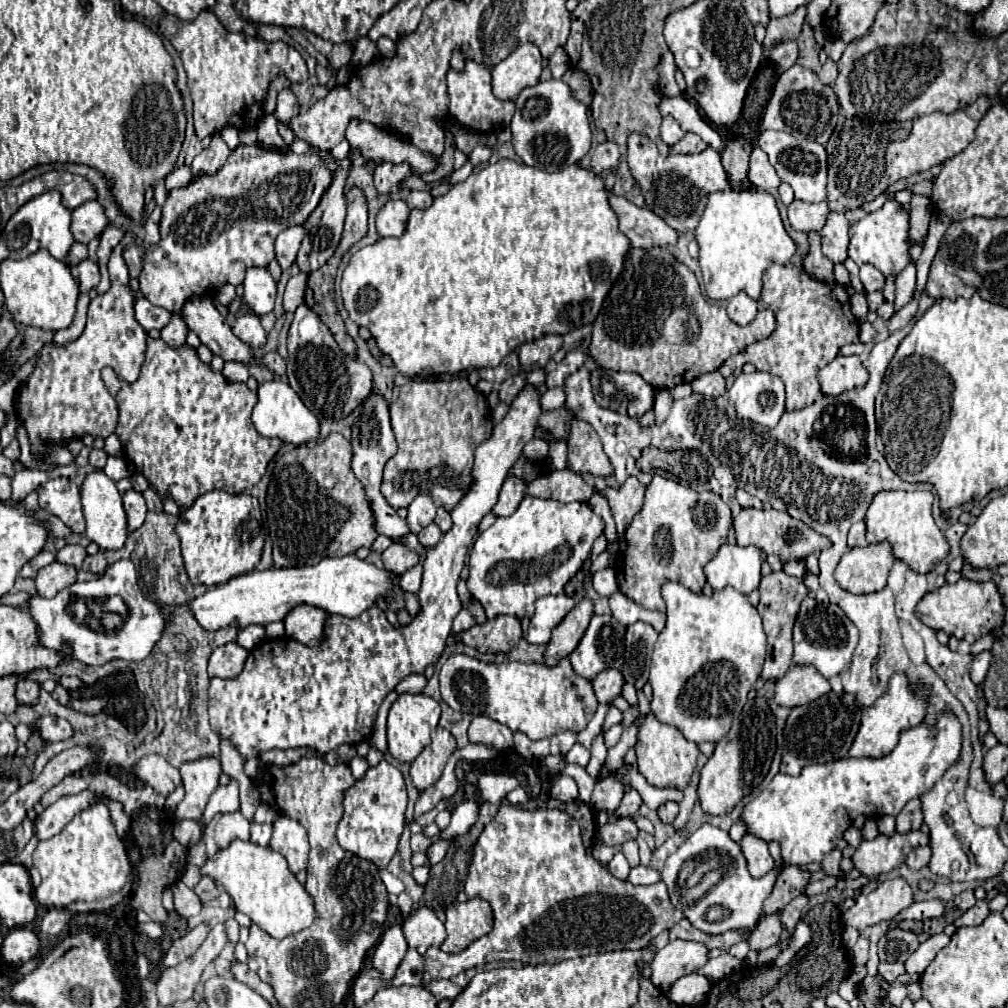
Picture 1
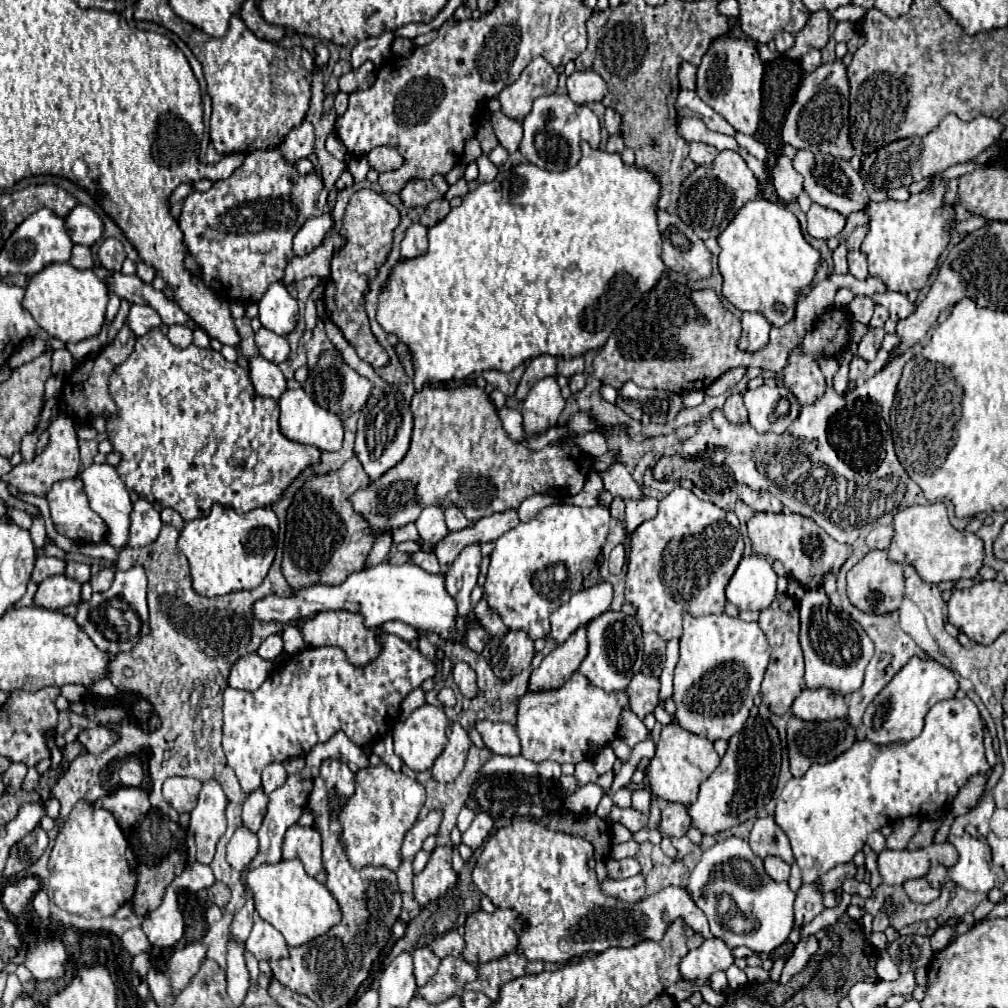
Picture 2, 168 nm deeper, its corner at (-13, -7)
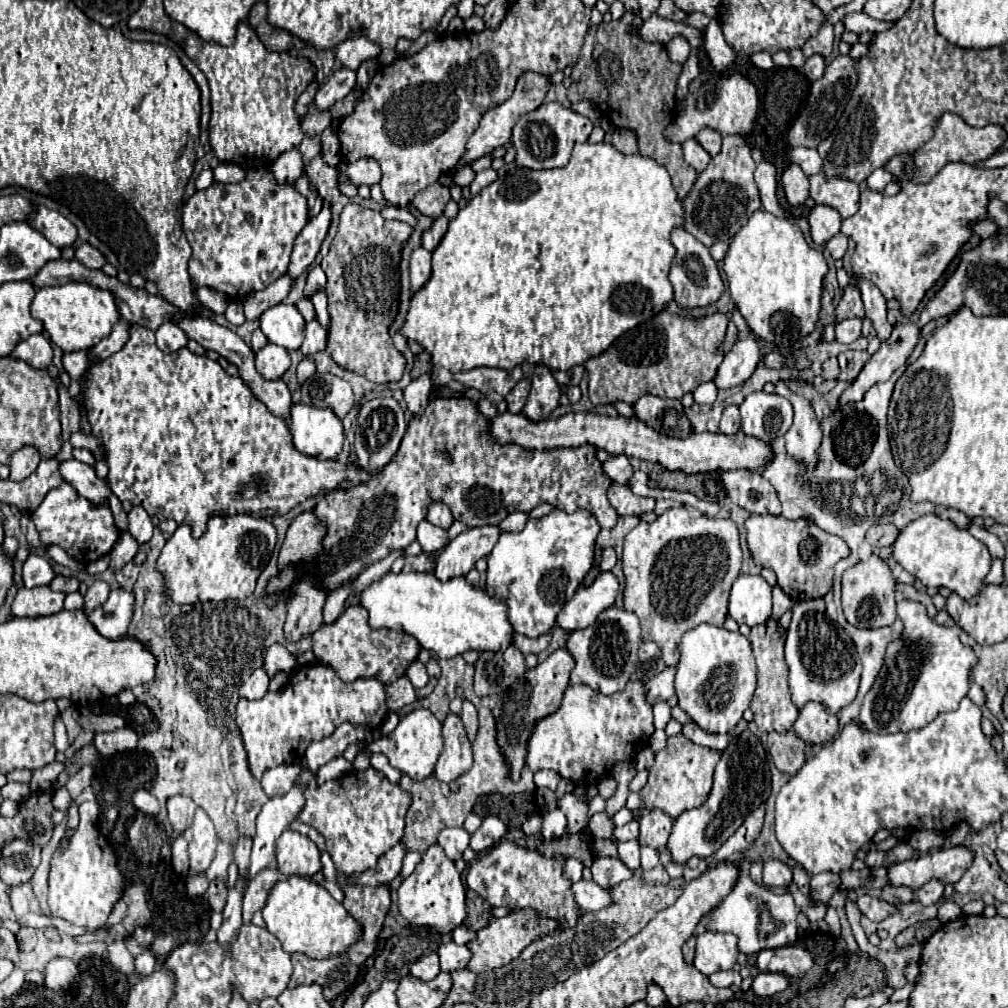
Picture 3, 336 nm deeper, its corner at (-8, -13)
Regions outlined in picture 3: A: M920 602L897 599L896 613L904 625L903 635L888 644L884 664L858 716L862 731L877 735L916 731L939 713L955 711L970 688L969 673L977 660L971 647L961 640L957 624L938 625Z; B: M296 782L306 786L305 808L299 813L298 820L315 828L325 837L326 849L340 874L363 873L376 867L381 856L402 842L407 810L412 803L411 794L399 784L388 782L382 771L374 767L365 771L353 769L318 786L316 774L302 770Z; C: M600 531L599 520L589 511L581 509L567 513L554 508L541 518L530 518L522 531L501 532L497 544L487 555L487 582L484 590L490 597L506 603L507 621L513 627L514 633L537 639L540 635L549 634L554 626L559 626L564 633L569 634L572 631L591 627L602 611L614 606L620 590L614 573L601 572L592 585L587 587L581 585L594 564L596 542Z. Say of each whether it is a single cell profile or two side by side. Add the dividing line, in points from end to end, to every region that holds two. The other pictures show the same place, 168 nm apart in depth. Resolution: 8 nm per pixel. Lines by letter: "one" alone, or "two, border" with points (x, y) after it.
A: one
B: one
C: two, border (581, 585), (556, 614), (556, 625)

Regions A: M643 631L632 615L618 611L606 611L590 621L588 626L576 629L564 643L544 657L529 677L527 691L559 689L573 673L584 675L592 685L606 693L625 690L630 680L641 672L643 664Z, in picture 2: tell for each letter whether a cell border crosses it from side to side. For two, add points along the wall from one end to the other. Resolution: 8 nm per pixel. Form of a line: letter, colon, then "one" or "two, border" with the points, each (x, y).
A: two, border (586, 626), (587, 652), (577, 668), (578, 671)

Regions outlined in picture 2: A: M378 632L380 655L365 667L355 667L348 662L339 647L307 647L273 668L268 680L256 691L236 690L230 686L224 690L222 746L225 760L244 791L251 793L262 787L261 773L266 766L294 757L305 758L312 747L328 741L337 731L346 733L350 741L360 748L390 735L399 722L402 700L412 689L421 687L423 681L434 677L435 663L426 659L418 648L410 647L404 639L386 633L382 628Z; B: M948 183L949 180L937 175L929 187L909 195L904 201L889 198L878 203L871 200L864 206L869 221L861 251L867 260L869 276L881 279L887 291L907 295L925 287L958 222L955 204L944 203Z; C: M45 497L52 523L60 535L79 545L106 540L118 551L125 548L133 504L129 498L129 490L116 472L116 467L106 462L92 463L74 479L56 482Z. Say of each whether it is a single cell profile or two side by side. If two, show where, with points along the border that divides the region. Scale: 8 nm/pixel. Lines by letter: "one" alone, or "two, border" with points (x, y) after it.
A: one
B: one
C: two, border (79, 476), (78, 478), (83, 485), (89, 506), (105, 525), (106, 539)

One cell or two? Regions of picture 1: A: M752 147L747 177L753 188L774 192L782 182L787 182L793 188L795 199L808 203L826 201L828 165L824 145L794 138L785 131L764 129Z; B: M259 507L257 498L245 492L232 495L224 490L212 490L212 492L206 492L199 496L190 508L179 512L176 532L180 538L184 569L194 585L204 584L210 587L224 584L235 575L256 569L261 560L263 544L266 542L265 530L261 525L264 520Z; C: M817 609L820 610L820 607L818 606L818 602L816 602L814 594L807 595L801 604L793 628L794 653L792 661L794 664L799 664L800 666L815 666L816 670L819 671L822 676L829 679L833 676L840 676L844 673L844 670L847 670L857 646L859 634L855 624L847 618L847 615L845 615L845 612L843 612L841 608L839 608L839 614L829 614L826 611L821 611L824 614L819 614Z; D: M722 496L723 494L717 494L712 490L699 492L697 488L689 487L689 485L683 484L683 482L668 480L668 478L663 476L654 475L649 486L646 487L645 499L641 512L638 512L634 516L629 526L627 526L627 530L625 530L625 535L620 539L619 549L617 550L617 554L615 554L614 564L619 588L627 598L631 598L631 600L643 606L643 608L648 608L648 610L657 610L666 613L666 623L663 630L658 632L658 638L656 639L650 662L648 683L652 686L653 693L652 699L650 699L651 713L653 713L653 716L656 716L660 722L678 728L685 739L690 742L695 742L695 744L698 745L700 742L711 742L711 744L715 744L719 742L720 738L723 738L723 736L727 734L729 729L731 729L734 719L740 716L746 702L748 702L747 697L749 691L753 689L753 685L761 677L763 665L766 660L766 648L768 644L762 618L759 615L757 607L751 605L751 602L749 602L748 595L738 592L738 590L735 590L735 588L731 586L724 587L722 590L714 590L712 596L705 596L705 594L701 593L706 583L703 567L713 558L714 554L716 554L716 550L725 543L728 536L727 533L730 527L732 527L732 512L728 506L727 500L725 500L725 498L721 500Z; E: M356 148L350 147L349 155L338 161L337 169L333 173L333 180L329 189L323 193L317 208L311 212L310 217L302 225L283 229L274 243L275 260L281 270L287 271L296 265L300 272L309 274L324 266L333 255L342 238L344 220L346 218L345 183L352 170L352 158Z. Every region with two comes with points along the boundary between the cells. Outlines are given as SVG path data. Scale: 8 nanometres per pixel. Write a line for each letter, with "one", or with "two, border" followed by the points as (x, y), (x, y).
A: two, border (754, 144), (766, 155), (768, 163), (782, 181)
B: one
C: one
D: two, border (700, 593), (692, 591), (679, 581), (667, 580), (660, 588), (666, 612)
E: two, border (302, 224), (304, 235), (296, 253), (294, 264)

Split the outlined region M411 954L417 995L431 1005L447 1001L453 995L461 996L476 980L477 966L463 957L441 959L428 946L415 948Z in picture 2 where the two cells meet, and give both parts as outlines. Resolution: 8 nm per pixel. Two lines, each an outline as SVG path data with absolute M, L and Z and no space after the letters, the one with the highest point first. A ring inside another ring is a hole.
M428 946L415 948L411 952L413 957L413 973L417 986L425 985L428 979L436 973L441 958L429 949Z
M445 957L441 959L436 973L425 985L418 986L417 995L431 1005L447 1001L453 995L462 992L476 980L477 966L467 963L463 957Z

